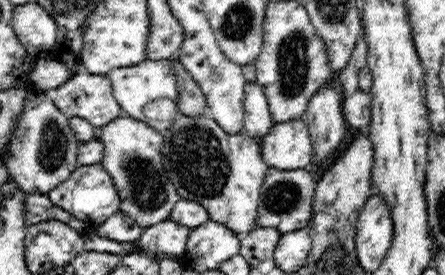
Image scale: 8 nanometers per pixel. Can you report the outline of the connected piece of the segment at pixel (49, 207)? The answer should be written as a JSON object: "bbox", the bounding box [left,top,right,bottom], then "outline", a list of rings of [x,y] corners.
{"bbox":[23,194,79,226],"outline":[[[26,194],[23,201],[23,216],[27,226],[56,219],[72,226],[79,226],[79,220],[71,213],[52,203],[47,194]]]}

